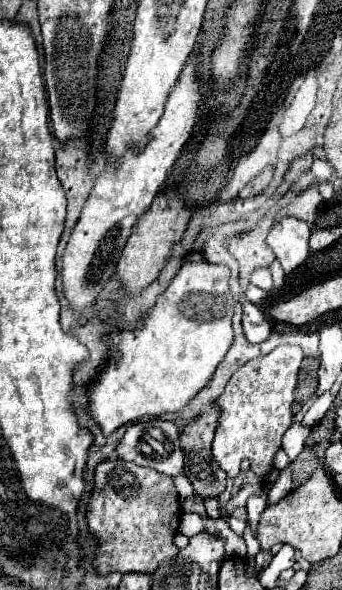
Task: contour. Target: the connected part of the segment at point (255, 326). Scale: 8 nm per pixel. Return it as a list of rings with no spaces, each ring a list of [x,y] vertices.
[[[249,301],[243,303],[243,331],[251,343],[263,343],[273,333],[271,321],[265,317],[265,313],[257,305]]]

